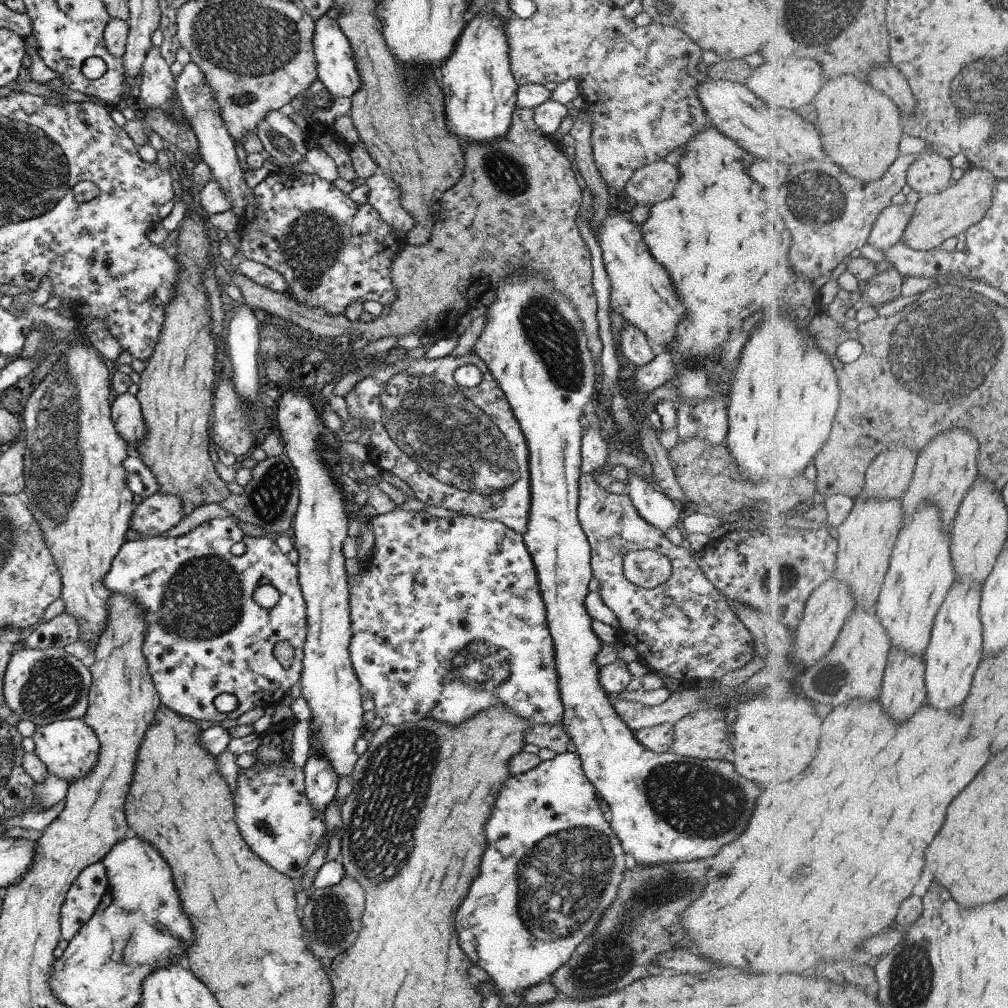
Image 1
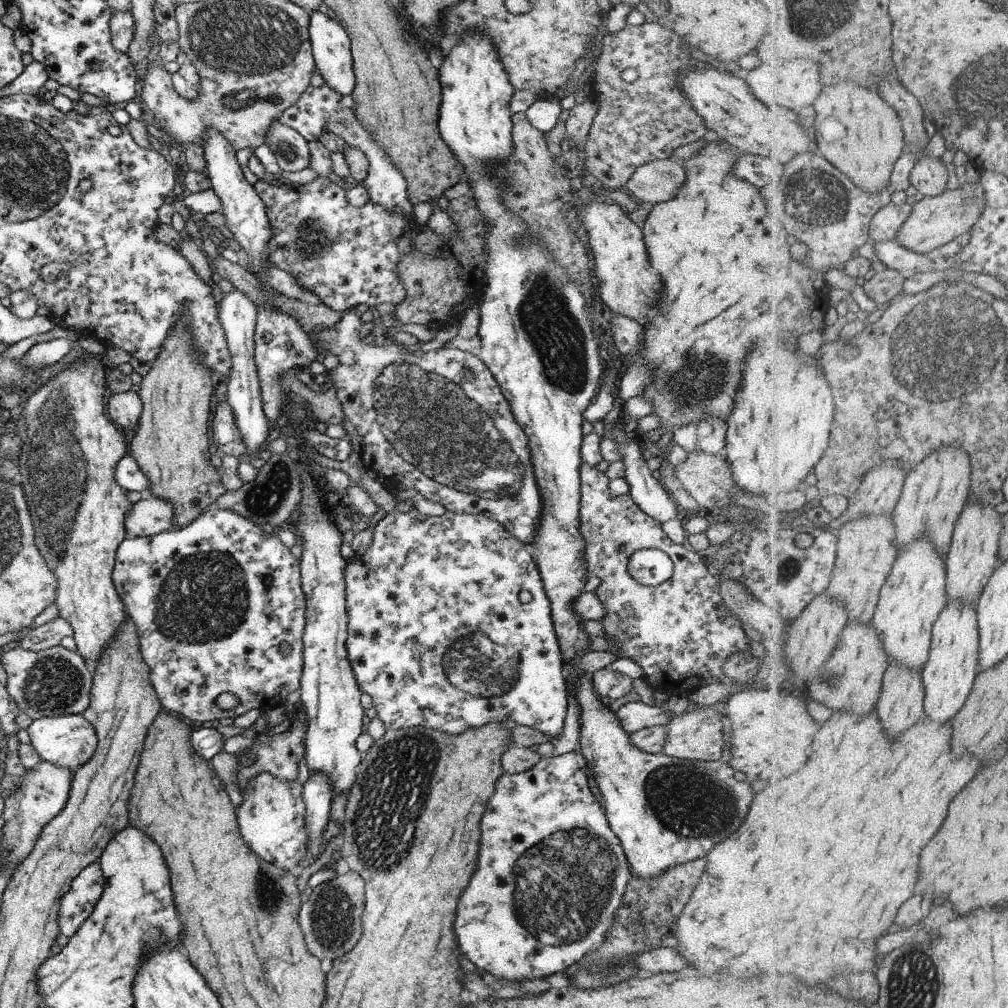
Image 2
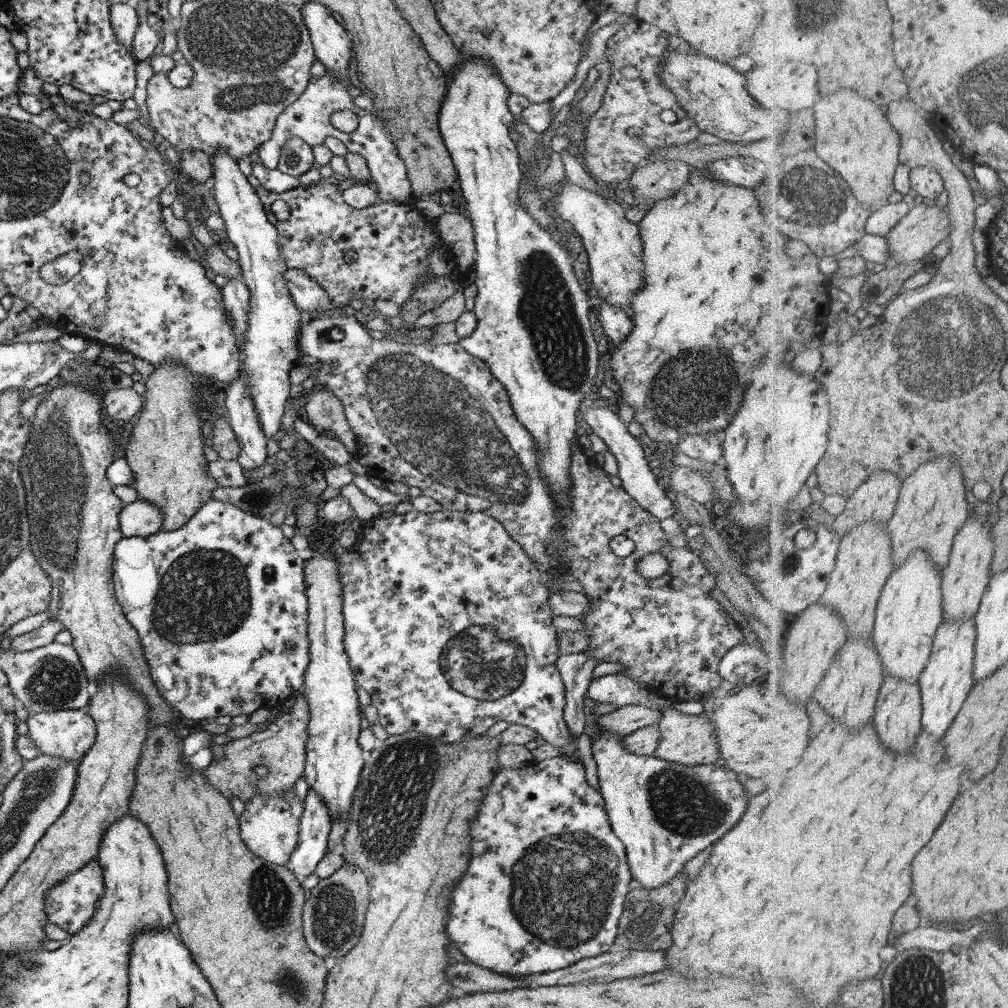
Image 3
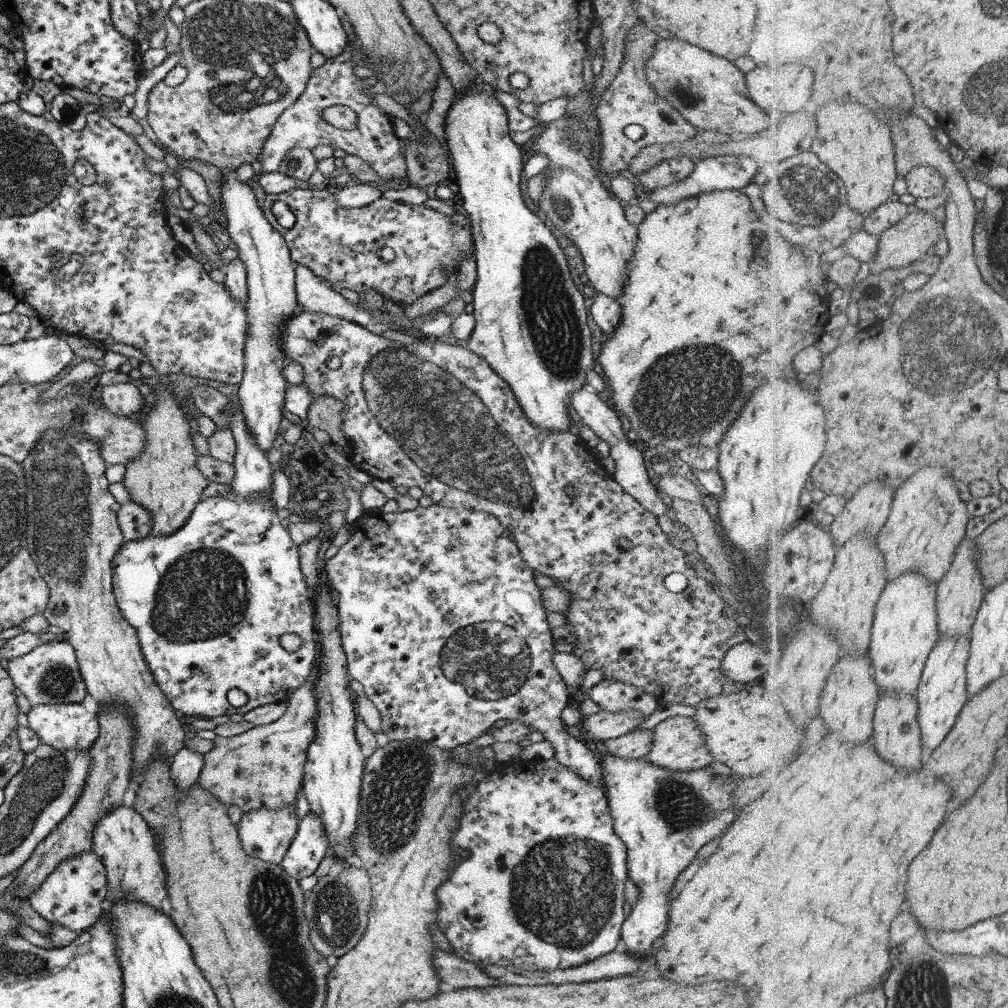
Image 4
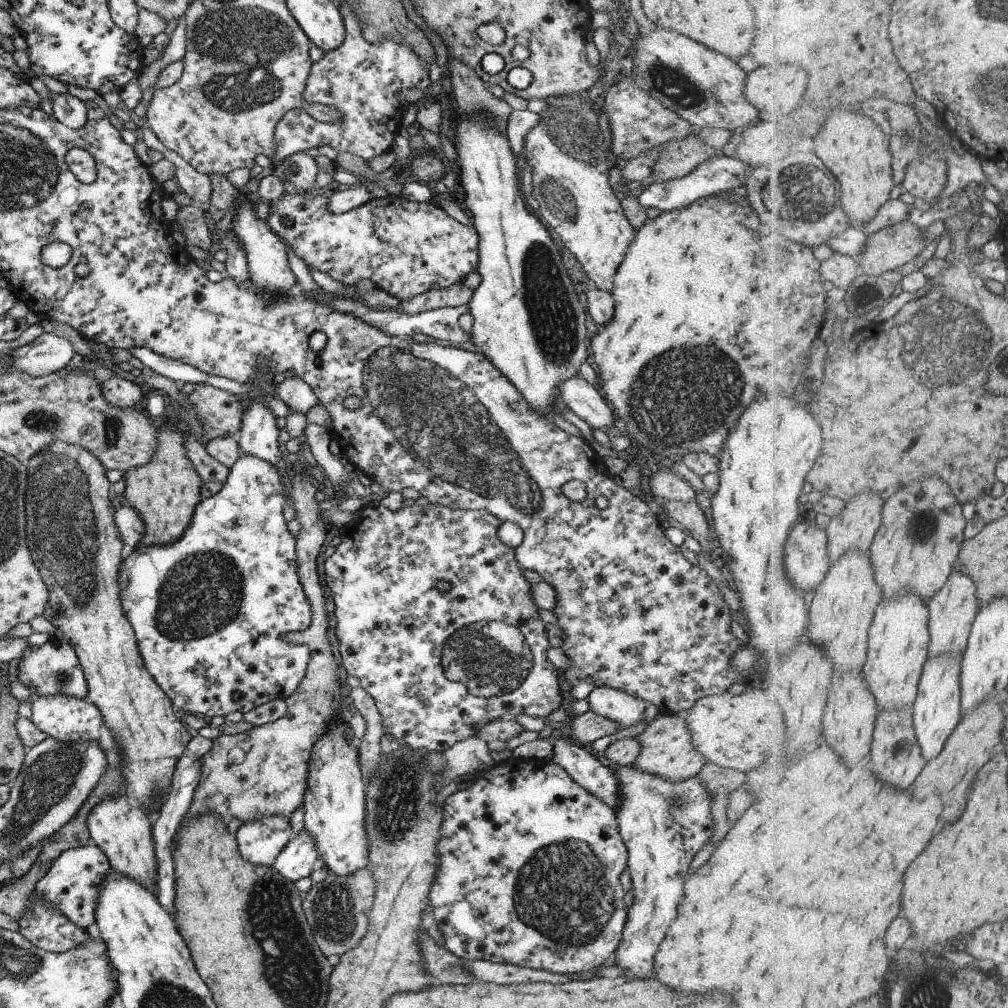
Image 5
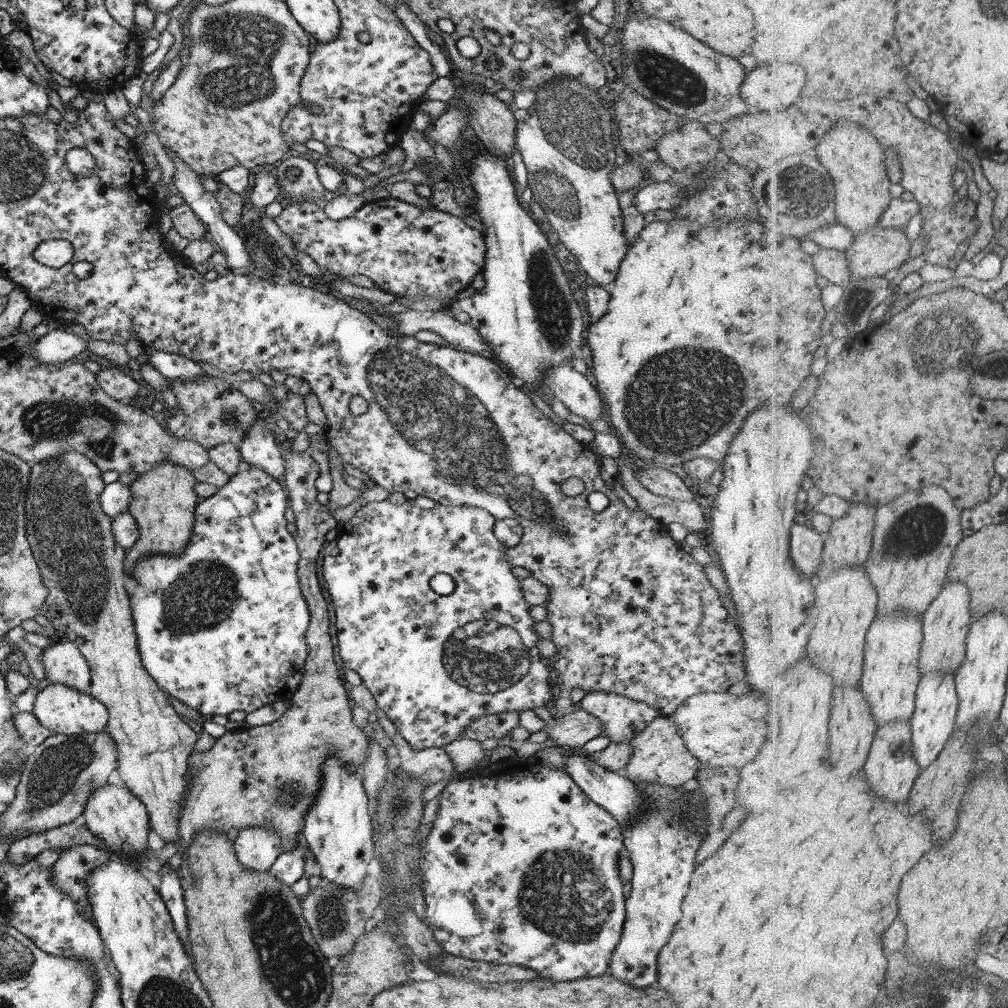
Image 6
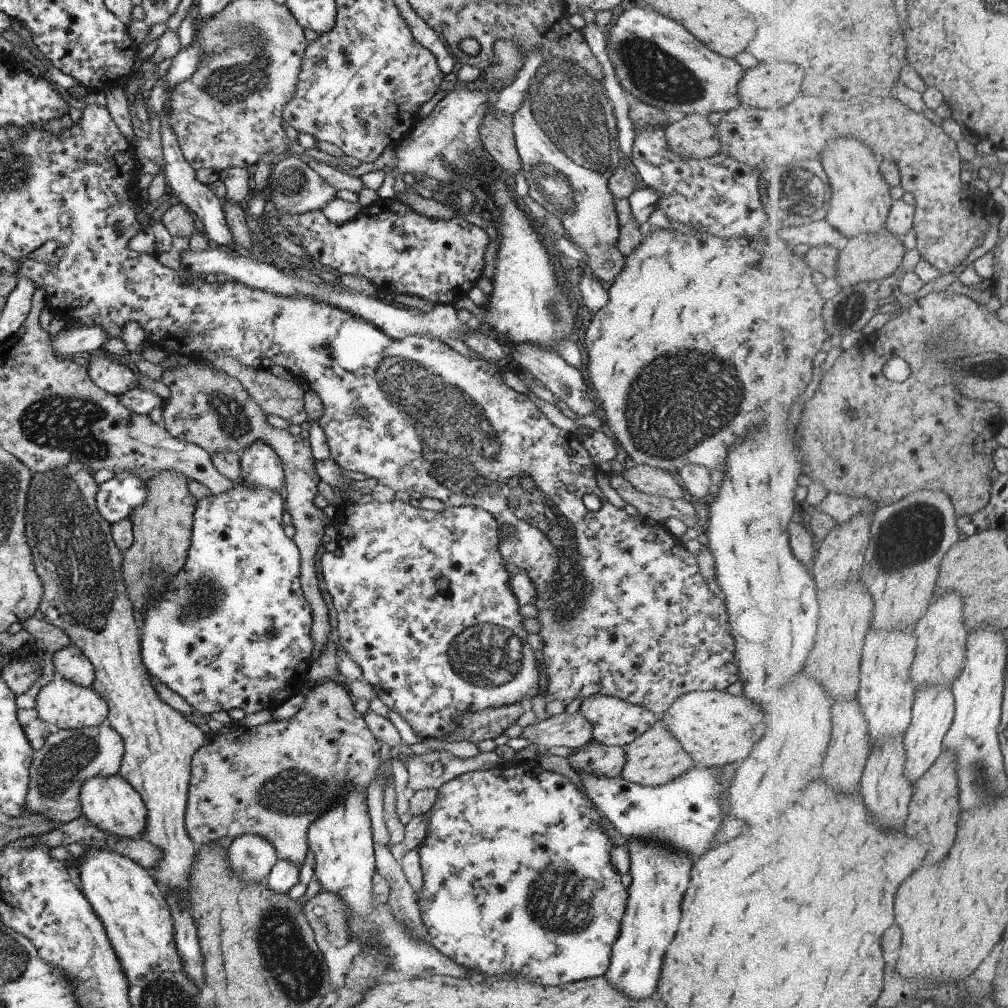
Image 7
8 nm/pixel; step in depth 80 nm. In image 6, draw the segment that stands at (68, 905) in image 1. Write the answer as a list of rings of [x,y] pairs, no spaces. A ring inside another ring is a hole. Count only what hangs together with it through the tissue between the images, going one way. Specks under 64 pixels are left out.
[[[73,845],[59,851],[59,857],[50,867],[50,883],[62,895],[68,896],[76,908],[88,919],[92,918],[91,907],[88,901],[86,881],[89,873],[95,868],[104,865],[112,855],[107,850],[95,845]]]

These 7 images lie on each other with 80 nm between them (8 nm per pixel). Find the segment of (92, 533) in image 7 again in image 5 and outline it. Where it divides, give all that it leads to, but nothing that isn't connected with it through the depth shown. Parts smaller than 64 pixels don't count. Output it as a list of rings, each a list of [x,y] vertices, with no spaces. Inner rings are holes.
[[[55,439],[25,462],[27,473],[24,496],[26,520],[25,542],[48,590],[42,615],[54,626],[56,637],[65,639],[75,651],[86,682],[85,702],[95,705],[115,744],[121,748],[124,790],[129,798],[140,802],[151,818],[168,793],[175,761],[183,754],[191,738],[183,724],[173,715],[171,701],[155,684],[141,660],[133,629],[126,619],[118,593],[118,568],[121,560],[121,537],[114,523],[114,506],[108,499],[111,490],[102,464],[86,448]]]

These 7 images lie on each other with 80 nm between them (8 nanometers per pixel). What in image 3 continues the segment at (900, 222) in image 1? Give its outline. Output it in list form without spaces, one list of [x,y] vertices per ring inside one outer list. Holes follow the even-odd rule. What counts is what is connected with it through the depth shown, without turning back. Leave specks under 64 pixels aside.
[[[904,201],[878,205],[869,217],[866,232],[870,235],[887,238],[888,234],[909,214],[911,209],[910,204]]]

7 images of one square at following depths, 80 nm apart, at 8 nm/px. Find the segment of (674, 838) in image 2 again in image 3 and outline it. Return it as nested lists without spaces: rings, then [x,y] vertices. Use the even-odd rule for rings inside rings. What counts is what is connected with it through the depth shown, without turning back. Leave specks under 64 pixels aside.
[[[588,728],[591,756],[595,760],[596,774],[610,829],[623,844],[628,869],[638,884],[661,886],[672,879],[685,863],[707,847],[711,847],[733,824],[741,818],[751,784],[743,781],[739,773],[727,766],[680,765],[656,756],[627,752],[622,738],[599,728]]]

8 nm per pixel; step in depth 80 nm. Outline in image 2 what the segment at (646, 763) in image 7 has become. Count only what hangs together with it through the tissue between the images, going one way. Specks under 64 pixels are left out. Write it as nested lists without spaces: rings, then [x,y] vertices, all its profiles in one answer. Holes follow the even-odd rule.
[[[717,706],[698,707],[671,717],[664,726],[666,739],[661,753],[683,760],[718,761],[725,744],[725,736],[719,720],[721,720],[721,714]]]

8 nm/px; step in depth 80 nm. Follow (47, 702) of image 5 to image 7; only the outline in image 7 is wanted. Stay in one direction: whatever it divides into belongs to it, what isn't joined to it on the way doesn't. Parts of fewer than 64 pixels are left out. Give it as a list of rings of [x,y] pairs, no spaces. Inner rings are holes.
[[[53,673],[46,685],[36,694],[34,709],[42,723],[49,724],[55,730],[80,729],[105,723],[108,708],[105,701],[90,687],[73,684]]]

